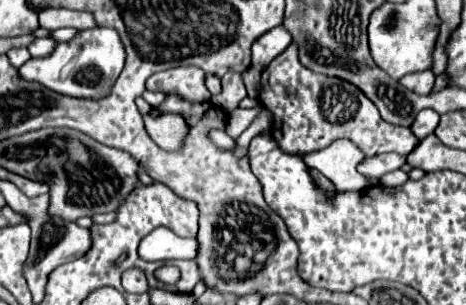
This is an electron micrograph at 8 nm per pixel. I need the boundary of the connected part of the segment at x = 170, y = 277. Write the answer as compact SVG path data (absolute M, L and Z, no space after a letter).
M165 264L165 266L161 266L159 270L155 270L157 272L157 280L161 282L161 284L173 284L175 280L179 280L179 270L175 268L175 266L171 266L171 264Z

